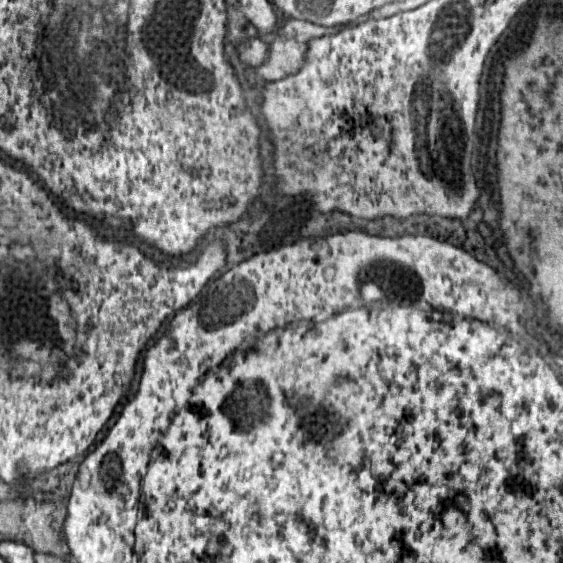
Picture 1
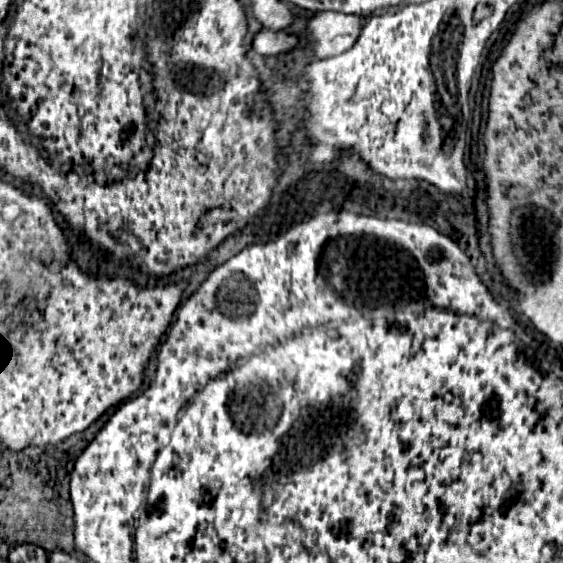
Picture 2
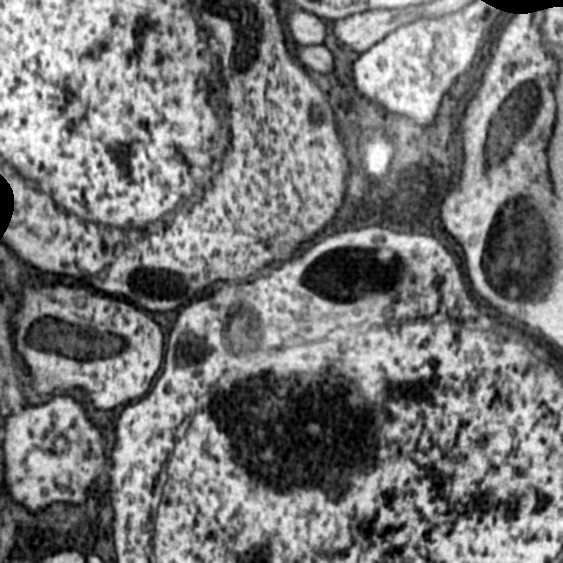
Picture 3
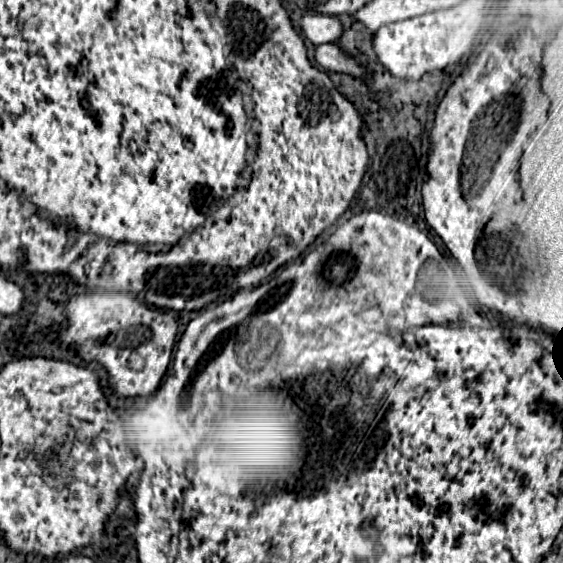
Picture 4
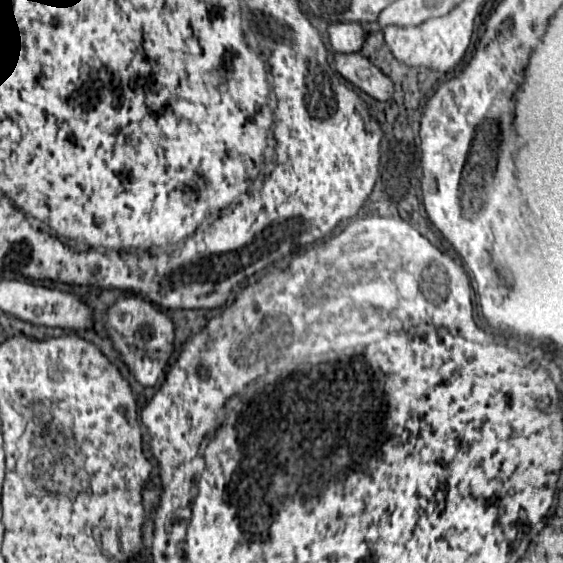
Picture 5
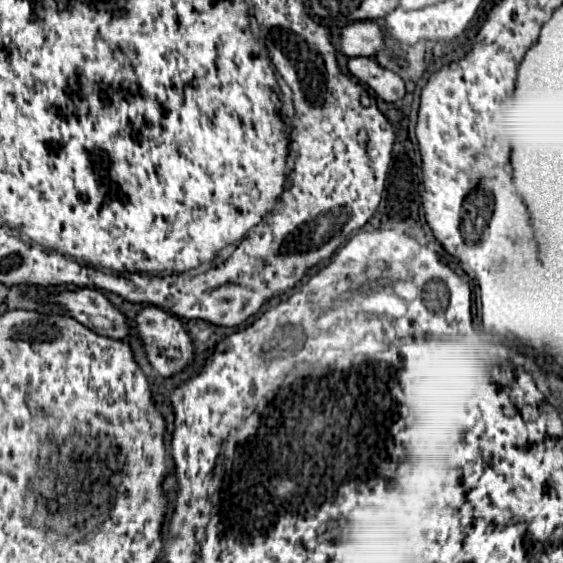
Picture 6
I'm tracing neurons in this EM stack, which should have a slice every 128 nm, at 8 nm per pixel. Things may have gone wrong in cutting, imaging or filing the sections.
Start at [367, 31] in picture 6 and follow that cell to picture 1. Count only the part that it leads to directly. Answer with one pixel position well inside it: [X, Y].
[253, 0]

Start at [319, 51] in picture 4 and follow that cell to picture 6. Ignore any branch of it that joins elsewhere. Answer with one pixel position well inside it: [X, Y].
[390, 88]

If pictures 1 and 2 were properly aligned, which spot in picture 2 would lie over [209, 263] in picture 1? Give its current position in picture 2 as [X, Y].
[204, 259]

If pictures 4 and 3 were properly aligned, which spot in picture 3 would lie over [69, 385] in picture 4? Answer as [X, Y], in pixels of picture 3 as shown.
[74, 387]

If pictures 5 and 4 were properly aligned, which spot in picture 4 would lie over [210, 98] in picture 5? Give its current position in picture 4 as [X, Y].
[207, 111]

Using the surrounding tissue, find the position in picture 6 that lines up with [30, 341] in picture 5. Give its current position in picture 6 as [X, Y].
[30, 329]

